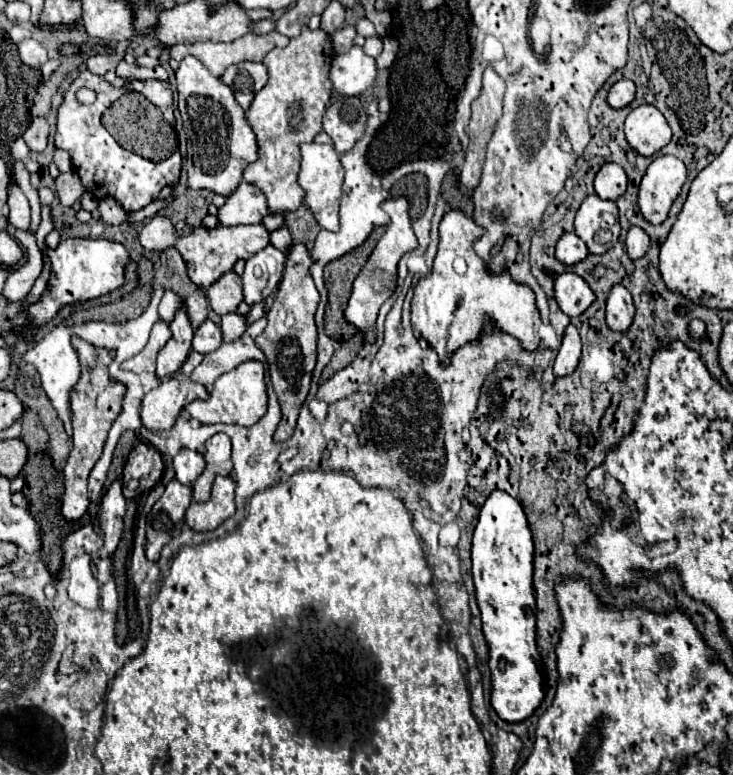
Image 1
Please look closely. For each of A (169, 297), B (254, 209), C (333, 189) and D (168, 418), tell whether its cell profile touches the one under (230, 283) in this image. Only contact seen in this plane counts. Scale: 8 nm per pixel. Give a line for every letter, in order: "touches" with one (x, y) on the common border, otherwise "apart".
A: apart
B: apart
C: apart
D: apart

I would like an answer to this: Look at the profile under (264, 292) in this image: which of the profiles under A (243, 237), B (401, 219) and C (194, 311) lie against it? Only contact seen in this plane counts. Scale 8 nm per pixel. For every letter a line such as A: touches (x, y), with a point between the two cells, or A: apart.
A: touches (257, 251)
B: apart
C: apart

